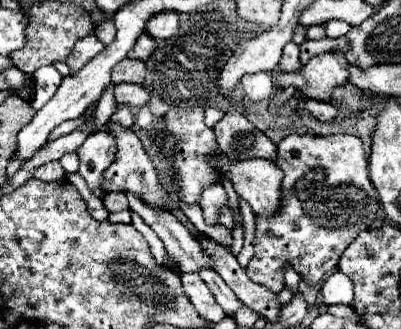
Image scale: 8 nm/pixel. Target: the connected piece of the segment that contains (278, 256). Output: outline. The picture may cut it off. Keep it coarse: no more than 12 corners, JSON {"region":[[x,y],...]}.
{"region":[[289,134],[247,276],[337,270],[379,200],[357,136]]}

